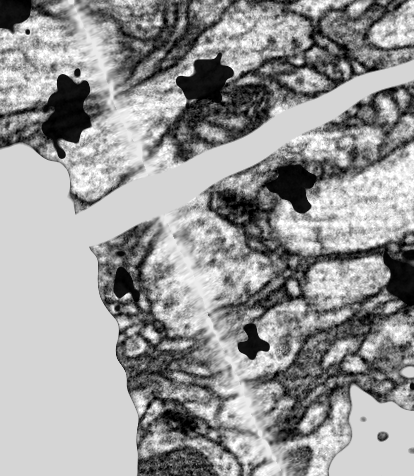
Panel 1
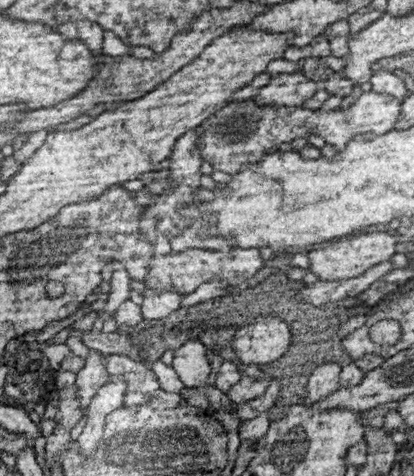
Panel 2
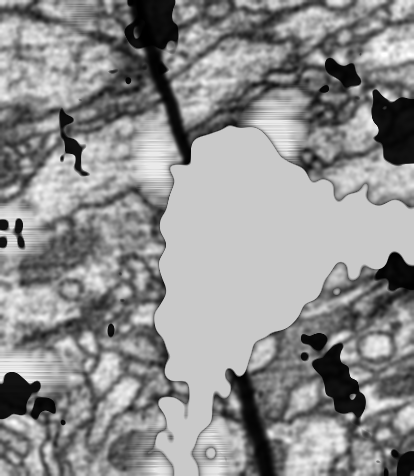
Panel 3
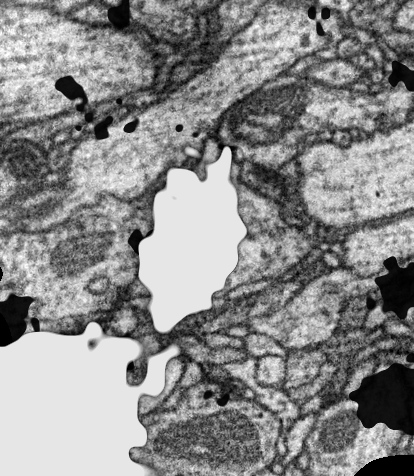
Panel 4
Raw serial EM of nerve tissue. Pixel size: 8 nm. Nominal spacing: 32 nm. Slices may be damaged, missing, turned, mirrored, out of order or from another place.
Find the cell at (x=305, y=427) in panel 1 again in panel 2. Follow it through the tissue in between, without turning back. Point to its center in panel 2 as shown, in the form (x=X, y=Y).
(x=326, y=380)

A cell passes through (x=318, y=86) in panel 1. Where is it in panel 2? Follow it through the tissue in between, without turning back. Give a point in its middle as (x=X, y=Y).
(x=293, y=90)

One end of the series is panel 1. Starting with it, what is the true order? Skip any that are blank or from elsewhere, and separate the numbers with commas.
1, 4, 3, 2

